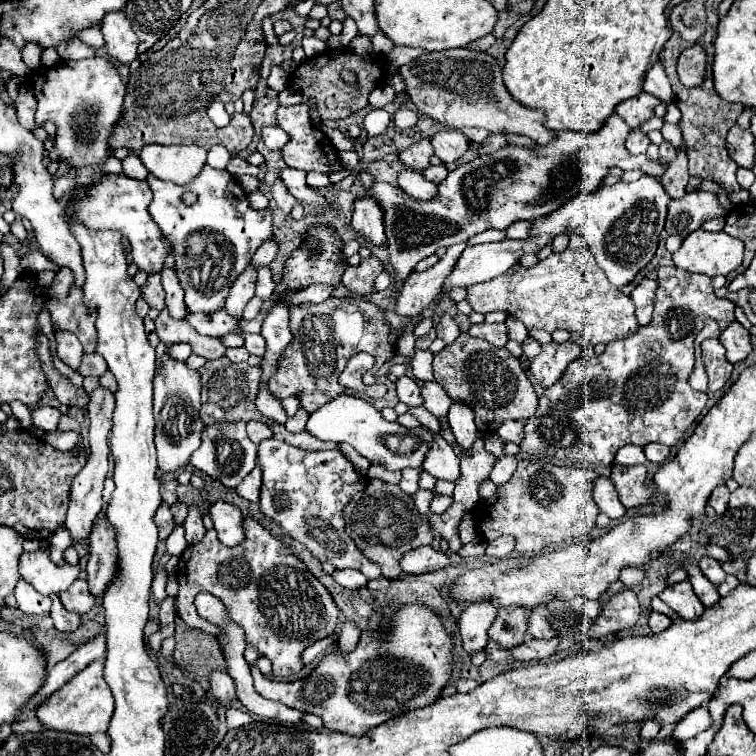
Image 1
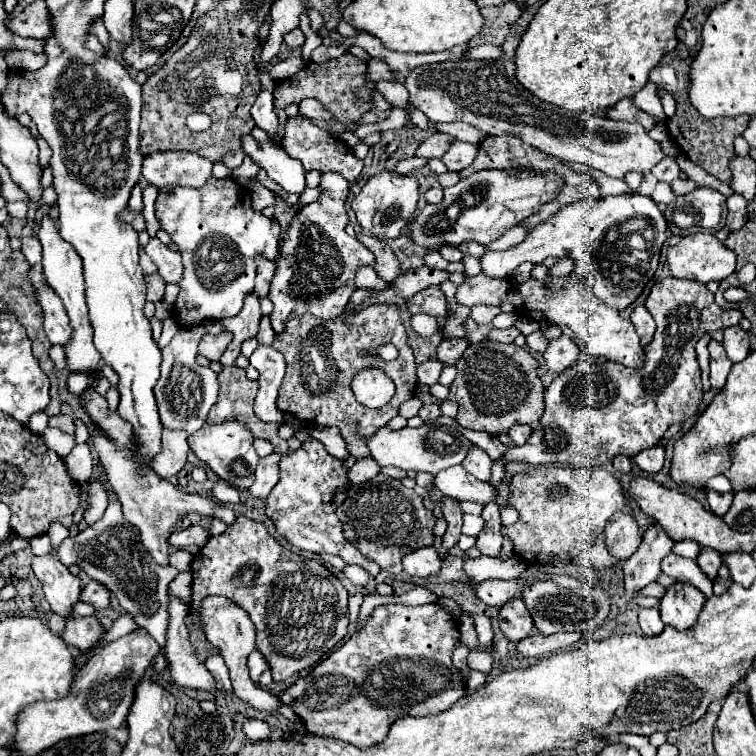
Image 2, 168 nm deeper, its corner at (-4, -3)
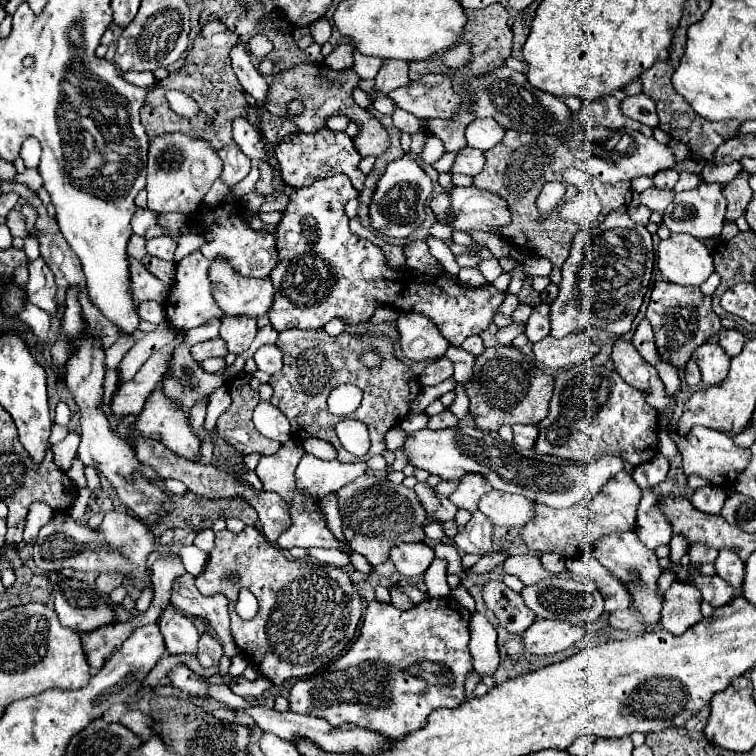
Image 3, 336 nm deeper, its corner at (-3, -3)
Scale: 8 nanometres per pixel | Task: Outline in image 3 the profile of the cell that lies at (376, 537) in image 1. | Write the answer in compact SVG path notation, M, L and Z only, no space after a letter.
M361 475L349 485L337 491L339 495L339 513L343 519L343 535L349 547L363 555L373 567L389 561L389 551L397 543L417 543L425 541L423 523L427 513L413 489L405 485L395 485L385 477Z

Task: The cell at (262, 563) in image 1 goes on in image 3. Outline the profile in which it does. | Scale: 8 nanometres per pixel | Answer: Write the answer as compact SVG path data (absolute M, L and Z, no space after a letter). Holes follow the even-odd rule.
M249 525L241 533L231 533L229 529L215 533L215 547L209 553L207 569L195 579L195 587L203 595L221 593L229 599L231 631L235 643L253 659L261 675L267 677L273 685L281 685L285 679L309 677L321 669L327 669L329 663L339 659L355 637L363 609L361 597L343 569L319 563L315 559L287 559L283 551L273 547L259 529ZM227 573L235 573L239 581L227 581ZM241 589L249 589L259 601L259 611L251 621L245 621L235 613L235 601Z

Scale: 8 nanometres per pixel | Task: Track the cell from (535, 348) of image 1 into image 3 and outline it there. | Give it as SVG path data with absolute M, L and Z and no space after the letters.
M547 303L535 305L525 327L527 327L525 335L527 335L529 343L537 343L543 337L547 337L549 335L549 305Z

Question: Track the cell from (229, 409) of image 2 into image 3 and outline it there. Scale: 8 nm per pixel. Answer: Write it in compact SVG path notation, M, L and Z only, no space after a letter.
M241 373L237 377L233 377L229 383L227 383L227 391L233 399L233 403L229 405L229 409L217 419L217 435L223 437L229 445L233 445L235 449L239 449L241 453L261 453L261 455L273 455L281 443L279 441L271 441L267 437L263 437L255 427L253 427L253 421L251 421L251 413L255 409L255 405L259 403L259 381L249 375L249 373Z

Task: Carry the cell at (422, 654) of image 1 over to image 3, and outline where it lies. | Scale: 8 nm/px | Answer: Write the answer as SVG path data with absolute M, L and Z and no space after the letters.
M441 597L441 599L427 599L423 603L417 603L415 607L407 609L407 611L401 611L397 607L393 607L391 603L379 603L379 601L373 601L367 605L365 609L365 619L363 619L363 625L361 625L361 633L357 637L357 641L351 645L351 649L341 657L337 659L327 671L323 673L317 673L317 675L311 675L309 679L299 679L291 693L289 693L289 703L291 703L291 711L295 713L301 713L301 715L313 715L313 717L321 717L325 721L329 721L331 725L339 727L343 723L353 723L353 725L359 725L363 729L371 729L375 733L383 733L383 737L391 737L391 739L403 739L405 735L409 735L411 731L419 729L425 725L425 719L427 715L433 711L433 709L439 709L439 707L459 707L463 701L465 701L465 677L467 673L473 669L473 657L469 653L469 619L471 619L471 613L459 605L453 597Z

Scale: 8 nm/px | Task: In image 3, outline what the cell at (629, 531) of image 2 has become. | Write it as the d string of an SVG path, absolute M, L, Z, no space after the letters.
M623 531L623 533L609 533L597 539L595 545L595 557L597 561L607 567L623 585L629 587L633 595L633 605L643 611L645 623L649 627L655 627L659 623L659 613L661 613L661 599L657 599L657 579L661 575L659 567L659 557L649 551L647 547L641 545L639 537L635 531Z

